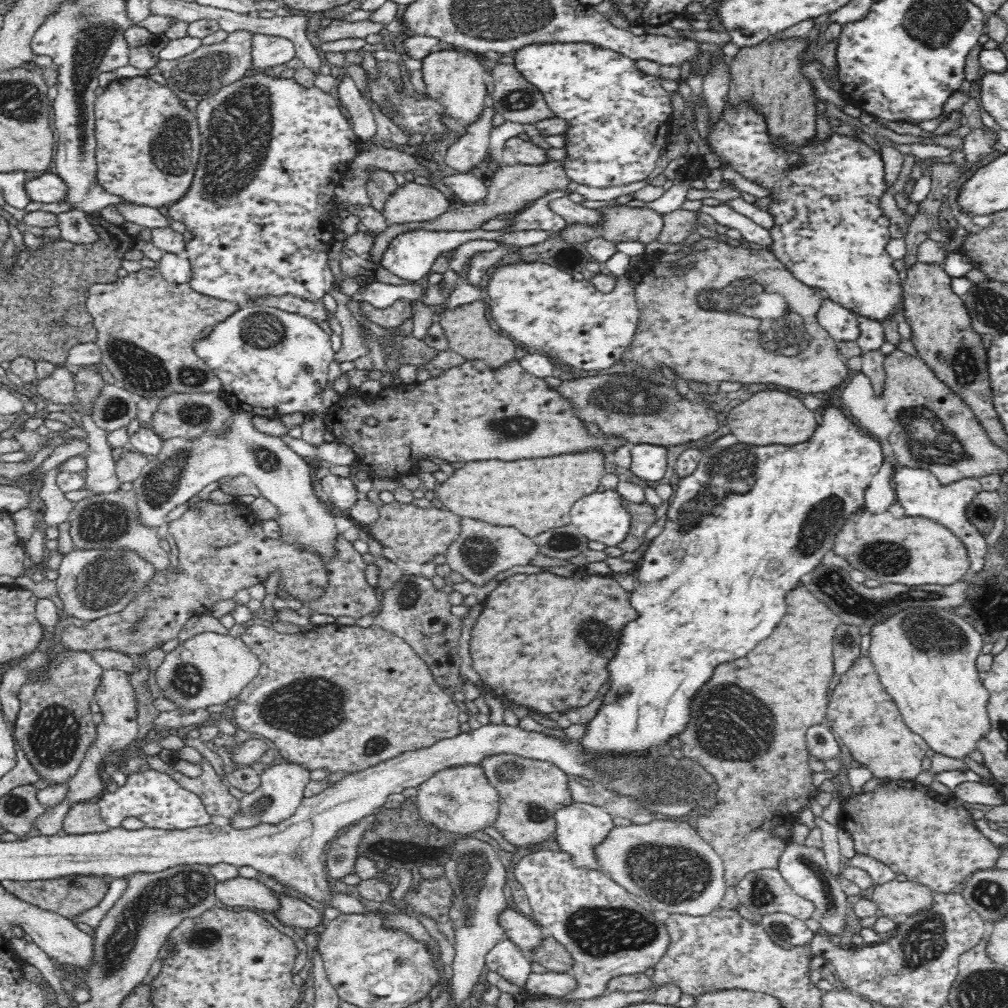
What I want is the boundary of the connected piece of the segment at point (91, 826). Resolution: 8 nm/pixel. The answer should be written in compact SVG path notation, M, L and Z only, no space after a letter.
M93 801L76 804L66 820L64 820L64 834L82 835L88 833L102 833L111 828L102 819L98 804Z

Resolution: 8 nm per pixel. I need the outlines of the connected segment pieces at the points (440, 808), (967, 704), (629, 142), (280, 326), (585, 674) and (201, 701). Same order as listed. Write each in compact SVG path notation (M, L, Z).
M480 764L450 766L449 769L435 773L417 787L416 799L419 816L424 823L458 835L469 836L476 830L493 826L499 816L499 793L490 785Z
M902 608L886 620L870 627L869 657L886 692L894 699L904 722L919 734L935 753L964 758L976 750L976 742L990 730L987 712L989 694L977 672L977 658L983 646L982 635L956 613L941 608Z
M534 43L517 50L513 59L518 73L525 79L528 79L541 92L546 105L552 109L554 117L566 121L566 130L562 132L565 138L564 146L562 147L565 150L565 157L560 159L560 162L562 162L564 170L566 170L566 175L570 177L570 182L574 181L578 184L584 184L584 186L591 186L592 188L622 186L624 184L632 184L633 182L645 180L652 170L656 168L656 161L659 158L659 154L665 148L664 138L669 131L670 114L672 112L670 94L660 85L658 77L640 71L631 58L590 43Z
M265 305L242 307L239 308L237 312L234 312L234 314L231 314L229 318L226 318L226 321L220 322L216 325L214 330L212 330L206 338L198 338L198 340L194 342L194 352L196 353L196 356L198 356L201 361L206 362L206 365L211 369L211 371L218 376L222 385L220 393L226 401L237 409L251 412L254 417L263 416L274 419L274 416L282 417L294 413L312 414L314 412L320 412L326 408L326 406L323 406L322 392L324 392L326 383L329 380L329 365L335 360L335 352L332 349L330 336L328 336L322 328L319 328L312 319Z
M549 573L516 574L499 582L498 586L489 594L482 603L482 610L471 628L469 640L470 659L472 667L480 675L480 681L489 693L504 700L515 702L528 707L530 710L552 714L553 712L566 712L575 708L588 706L596 697L600 688L609 680L609 670L606 669L606 658L614 654L614 646L618 646L618 634L626 622L638 618L638 611L631 605L628 591L626 591L612 576L594 574L574 574L570 577L554 576Z
M206 631L179 642L171 652L165 654L162 665L156 670L156 684L161 688L164 698L180 706L180 710L196 710L214 704L224 704L230 698L236 698L250 680L257 676L261 667L259 658L240 637L221 634L218 631Z

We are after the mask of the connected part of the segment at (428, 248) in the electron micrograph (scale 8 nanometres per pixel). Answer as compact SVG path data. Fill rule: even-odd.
M420 228L420 230L408 230L408 232L398 234L398 236L388 244L388 248L386 248L384 254L382 254L380 263L386 270L392 272L392 274L404 280L414 280L417 282L430 272L430 267L443 252L454 252L459 246L466 244L466 242L470 240L502 241L504 245L521 249L522 253L525 247L537 245L545 241L550 234L551 232L545 230L518 230L512 232L501 232L497 230L486 231L482 229L426 230Z

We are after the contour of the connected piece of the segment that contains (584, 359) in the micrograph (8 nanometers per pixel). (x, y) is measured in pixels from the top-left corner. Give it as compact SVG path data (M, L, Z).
M504 264L497 266L488 282L490 318L524 346L560 358L574 369L601 371L617 364L625 348L633 341L639 322L639 311L633 281L629 274L617 277L612 292L599 292L588 277L574 280L572 275L549 264Z

